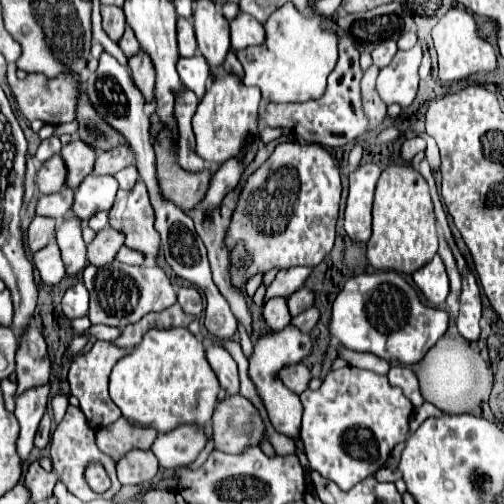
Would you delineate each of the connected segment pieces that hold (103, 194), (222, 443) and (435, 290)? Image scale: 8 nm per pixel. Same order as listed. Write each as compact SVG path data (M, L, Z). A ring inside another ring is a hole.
M87 176L75 190L71 214L81 220L81 224L87 224L97 212L111 210L117 190L119 186L113 176Z
M237 394L217 404L213 414L215 450L239 454L247 446L257 446L259 440L263 440L263 420L247 398Z
M435 256L423 268L419 268L413 274L413 282L425 294L425 298L435 306L443 304L449 294L449 278L447 278L443 260L439 256Z

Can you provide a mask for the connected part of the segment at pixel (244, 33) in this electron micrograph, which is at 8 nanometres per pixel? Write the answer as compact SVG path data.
M243 12L237 14L237 18L233 18L229 24L231 24L231 48L233 50L257 46L265 38L263 26L249 14L243 14Z

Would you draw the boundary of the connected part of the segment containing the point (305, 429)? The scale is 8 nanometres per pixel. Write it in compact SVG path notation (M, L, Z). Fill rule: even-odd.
M339 368L325 376L317 390L305 390L301 442L311 470L333 480L343 490L375 474L387 462L391 450L409 436L409 416L413 404L401 388L391 386L387 376L361 368Z

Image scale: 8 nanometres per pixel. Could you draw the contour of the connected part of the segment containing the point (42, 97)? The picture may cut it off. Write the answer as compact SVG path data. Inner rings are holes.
M9 62L7 64L7 82L9 82L9 88L11 88L17 104L19 104L19 110L23 112L23 116L27 120L31 120L31 122L41 120L41 122L51 124L51 126L73 122L79 84L81 84L79 74L63 74L63 76L53 78L53 80L45 78L43 74L29 74L25 80L19 80L15 76L15 64Z

